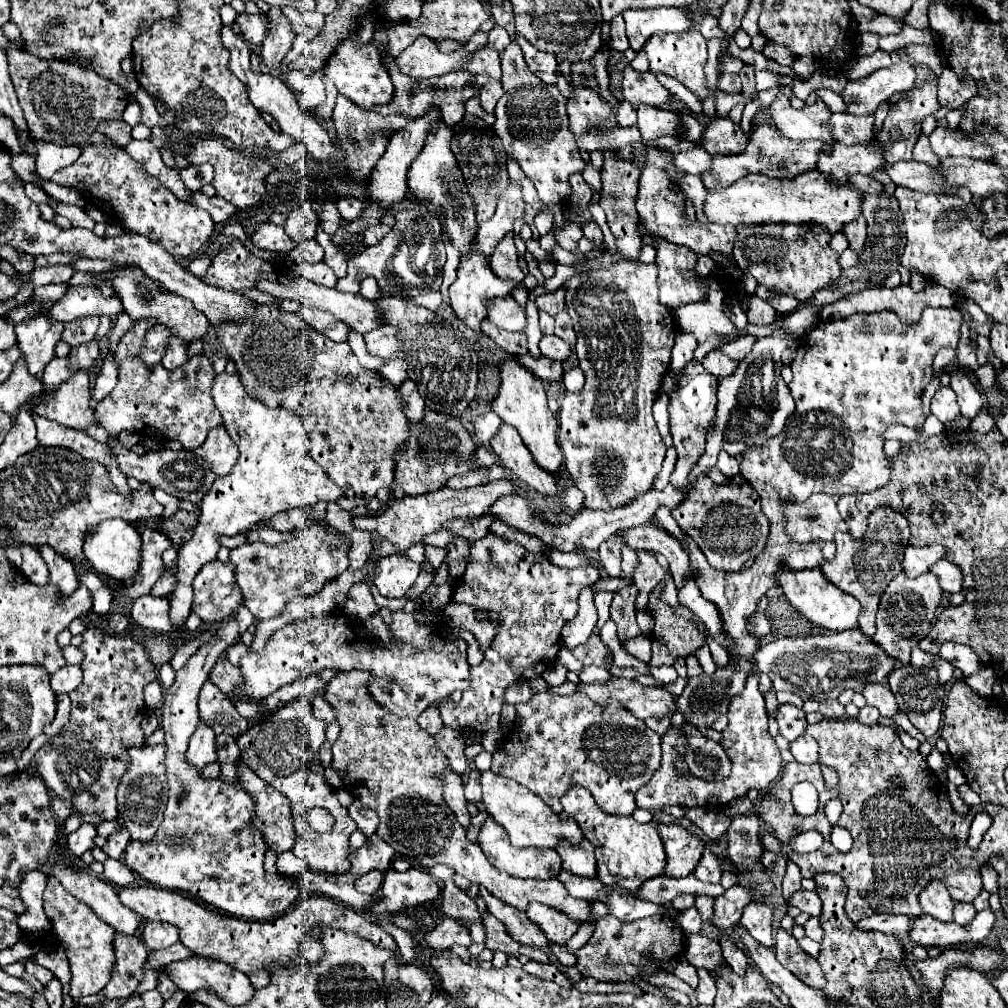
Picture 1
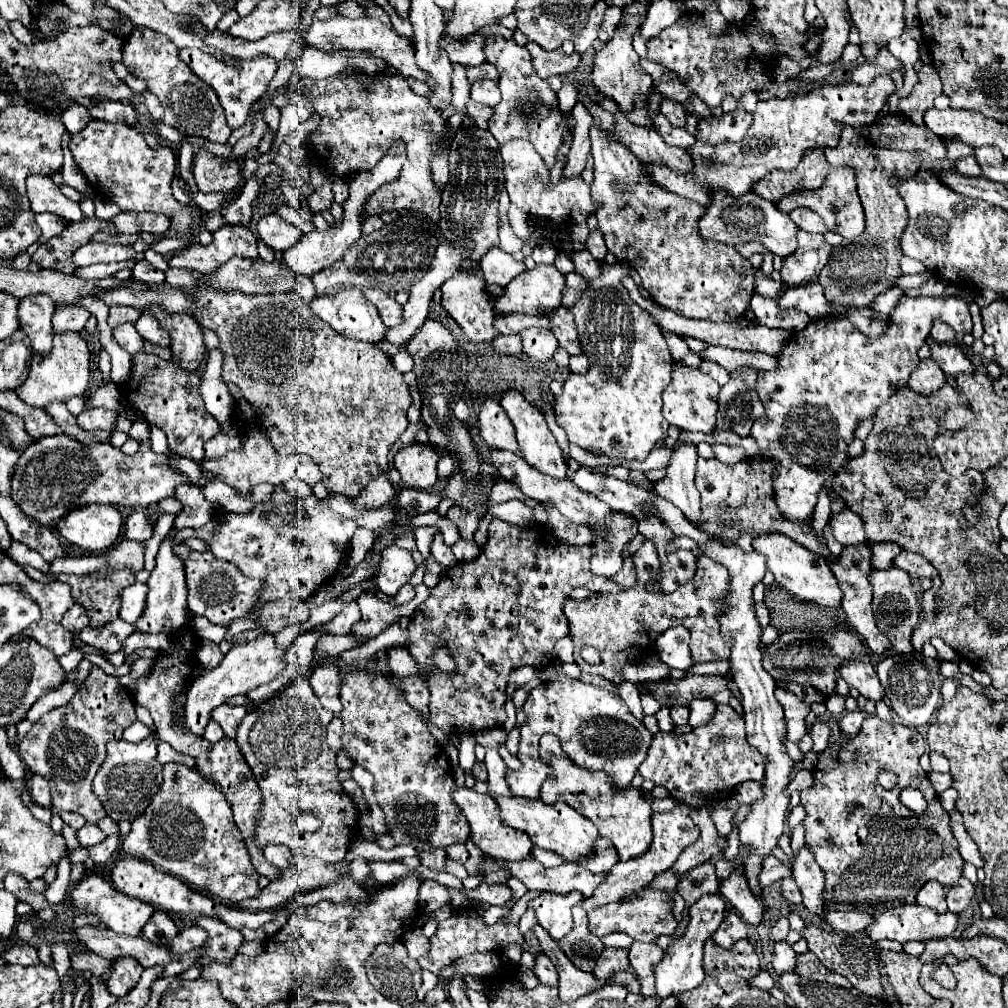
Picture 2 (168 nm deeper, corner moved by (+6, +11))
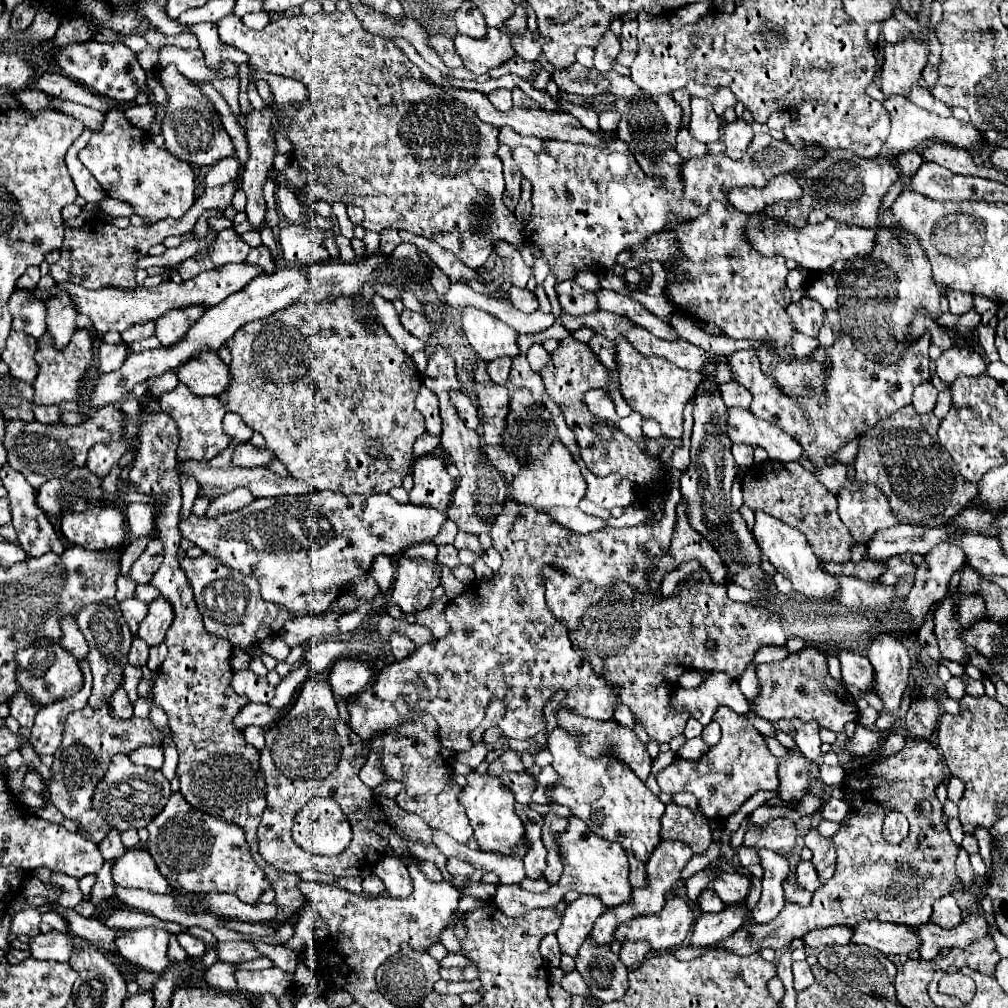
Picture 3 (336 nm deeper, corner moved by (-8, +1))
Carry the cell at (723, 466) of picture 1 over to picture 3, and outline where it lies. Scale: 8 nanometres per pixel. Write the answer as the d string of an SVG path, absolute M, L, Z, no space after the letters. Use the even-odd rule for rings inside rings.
M733 444L731 452L733 452L735 464L737 464L739 468L749 468L749 466L753 466L753 448L751 448L749 444Z

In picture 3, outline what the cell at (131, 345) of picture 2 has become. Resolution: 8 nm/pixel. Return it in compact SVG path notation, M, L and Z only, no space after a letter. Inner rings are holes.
M101 344L97 350L97 358L99 358L97 368L101 372L119 370L119 366L123 366L127 354L129 354L129 350L125 344Z

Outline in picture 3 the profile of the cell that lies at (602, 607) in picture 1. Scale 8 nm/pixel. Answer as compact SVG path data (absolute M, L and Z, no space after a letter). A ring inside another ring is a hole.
M683 500L677 504L677 528L671 542L671 556L675 558L677 568L683 560L697 558L717 584L721 584L727 576L727 570L723 570L723 560L715 554L715 548L699 532L695 532L693 526L689 526L687 514L683 514Z

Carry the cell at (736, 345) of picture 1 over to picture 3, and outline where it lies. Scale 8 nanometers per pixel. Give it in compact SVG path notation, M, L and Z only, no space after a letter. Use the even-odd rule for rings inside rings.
M605 288L597 290L595 296L599 298L599 310L607 310L607 312L613 312L613 314L619 314L619 316L627 316L637 326L649 330L657 338L663 338L663 340L677 340L679 338L677 330L671 324L657 318L653 312L649 312L637 300L633 300L625 294L619 294L615 290L605 290Z

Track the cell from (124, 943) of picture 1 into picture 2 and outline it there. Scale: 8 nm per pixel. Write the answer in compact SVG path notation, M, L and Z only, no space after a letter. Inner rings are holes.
M117 960L117 964L113 964L113 972L107 978L107 988L113 996L123 998L129 994L129 990L137 984L137 980L141 978L141 964L137 964L137 960Z

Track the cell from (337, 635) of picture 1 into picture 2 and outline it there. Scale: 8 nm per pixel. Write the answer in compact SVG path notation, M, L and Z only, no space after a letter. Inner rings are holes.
M271 634L259 636L253 642L233 646L217 668L203 670L201 676L197 676L191 682L191 686L187 690L187 702L185 702L185 724L189 726L189 730L197 736L203 736L203 730L205 730L207 722L211 720L213 708L217 708L217 704L223 704L225 698L229 698L229 696L247 694L251 688L271 682L275 678L275 674L283 668L283 656L285 656L285 652L277 650L275 636L271 636Z

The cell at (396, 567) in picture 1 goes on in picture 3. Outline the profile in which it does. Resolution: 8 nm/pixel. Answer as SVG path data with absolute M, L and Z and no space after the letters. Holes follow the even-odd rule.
M425 558L399 560L391 600L405 612L415 614L429 606L433 590L439 586L439 568Z

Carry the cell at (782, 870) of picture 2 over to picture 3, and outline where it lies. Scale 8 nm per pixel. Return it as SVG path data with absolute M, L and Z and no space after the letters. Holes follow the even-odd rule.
M801 862L797 866L797 870L795 870L795 882L801 888L809 890L809 892L815 892L821 886L821 882L817 878L817 872L815 872L815 866L811 862Z

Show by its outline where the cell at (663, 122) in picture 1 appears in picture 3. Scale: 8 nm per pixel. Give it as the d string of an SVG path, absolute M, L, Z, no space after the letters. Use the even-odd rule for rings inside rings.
M691 98L691 120L687 124L689 134L697 140L697 142L715 142L721 136L721 120L719 116L713 112L711 102L703 100L703 98Z

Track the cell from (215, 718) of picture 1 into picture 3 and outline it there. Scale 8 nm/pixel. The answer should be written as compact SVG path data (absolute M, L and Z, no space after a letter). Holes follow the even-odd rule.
M247 726L247 728L243 730L243 738L245 738L245 742L247 742L249 746L257 748L257 750L261 750L263 744L265 744L263 734L265 734L265 730L259 728L259 726Z

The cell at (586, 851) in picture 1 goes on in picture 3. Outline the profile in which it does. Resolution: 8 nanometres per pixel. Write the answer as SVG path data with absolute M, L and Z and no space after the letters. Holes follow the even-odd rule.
M627 854L627 856L629 856L629 870L631 870L629 882L633 888L639 888L645 884L645 864L639 862L633 854Z

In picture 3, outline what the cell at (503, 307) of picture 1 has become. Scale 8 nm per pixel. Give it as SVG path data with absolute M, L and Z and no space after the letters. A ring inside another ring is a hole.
M565 280L565 282L555 284L555 292L557 292L557 300L559 300L563 312L579 316L579 314L589 314L589 312L599 310L595 294L591 290L581 288L573 280Z

